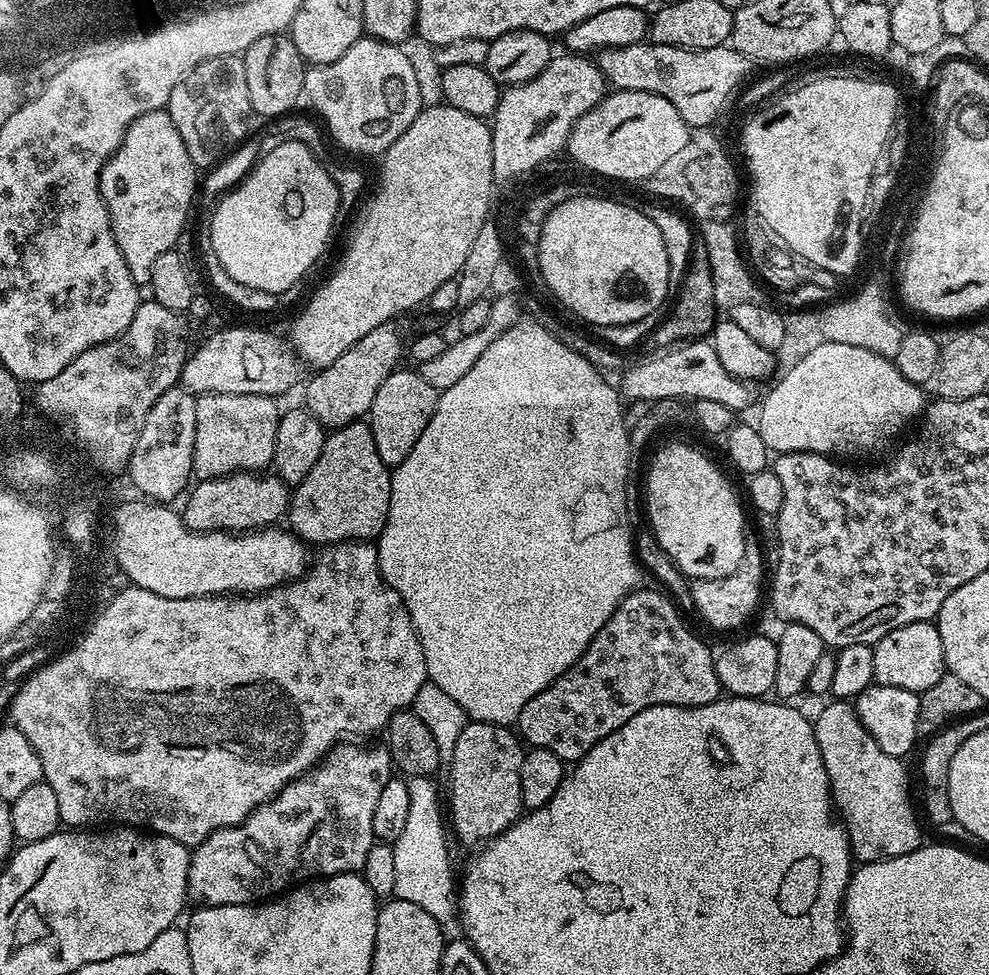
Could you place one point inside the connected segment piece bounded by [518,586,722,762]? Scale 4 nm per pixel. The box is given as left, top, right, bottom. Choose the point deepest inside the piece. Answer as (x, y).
(645, 655)

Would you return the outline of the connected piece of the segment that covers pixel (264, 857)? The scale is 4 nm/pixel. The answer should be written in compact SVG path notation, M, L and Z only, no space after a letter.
M341 742L328 751L328 755L320 761L319 765L311 772L303 775L298 780L292 780L280 791L280 795L269 800L266 804L260 804L246 817L243 824L235 824L232 828L220 828L211 832L201 844L191 849L188 861L188 900L196 906L209 908L210 906L230 906L231 904L254 904L275 898L291 889L299 886L313 878L325 876L338 876L341 872L359 873L366 862L366 854L370 854L374 843L372 831L374 830L374 809L376 809L378 798L382 794L382 786L386 786L388 780L393 779L394 765L391 754L387 747L363 748L360 742Z

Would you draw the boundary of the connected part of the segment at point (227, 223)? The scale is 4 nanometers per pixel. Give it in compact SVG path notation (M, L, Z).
M281 140L259 157L243 180L231 191L219 197L220 205L212 216L210 239L218 262L230 278L254 290L273 294L288 292L312 267L324 252L332 227L339 217L339 186L331 171L324 169L325 161L319 160L302 142Z

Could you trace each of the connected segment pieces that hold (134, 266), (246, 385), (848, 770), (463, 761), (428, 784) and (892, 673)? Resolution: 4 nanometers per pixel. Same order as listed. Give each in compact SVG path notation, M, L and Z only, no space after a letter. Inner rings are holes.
M167 111L142 114L126 130L118 150L100 172L100 193L106 202L114 238L126 266L138 286L152 282L152 271L158 254L177 247L192 199L198 194L198 169L182 142Z
M224 328L195 345L184 363L180 384L193 394L258 394L280 398L300 380L302 361L287 339L264 328Z
M839 698L827 701L828 705L812 720L814 738L818 742L818 750L822 754L822 762L826 766L828 786L832 789L832 802L844 830L848 834L848 844L852 848L853 857L860 864L872 864L876 860L898 858L902 854L910 854L921 847L920 824L916 821L916 812L912 809L912 800L908 797L908 772L904 769L905 761L899 756L886 754L878 742L862 726L855 707Z
M477 720L462 730L455 743L446 785L446 816L451 831L456 831L462 843L483 845L520 819L524 808L520 793L524 754L521 737L511 727Z
M414 776L408 780L408 797L410 798L410 811L406 813L406 830L398 834L396 843L392 845L394 850L394 896L397 900L414 902L414 906L422 906L430 918L434 918L441 926L455 921L458 916L458 900L454 895L454 876L452 880L452 868L448 865L448 844L444 841L444 828L446 832L446 820L442 815L442 796L436 793L438 784L435 779L426 776Z
M923 620L906 626L898 626L898 630L890 630L873 647L874 681L886 686L898 686L902 690L914 693L925 692L938 678L946 674L944 667L944 651L942 638L938 634L935 623Z

